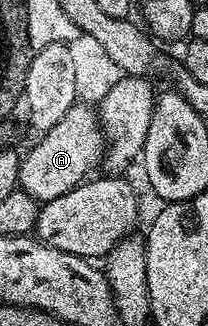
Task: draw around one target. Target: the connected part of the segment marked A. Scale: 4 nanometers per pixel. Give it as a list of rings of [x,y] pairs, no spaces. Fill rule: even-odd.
[[[83,104],[64,112],[64,120],[37,139],[38,143],[18,163],[18,185],[27,190],[39,204],[56,200],[72,188],[87,181],[90,169],[104,158],[104,135],[97,113]]]

